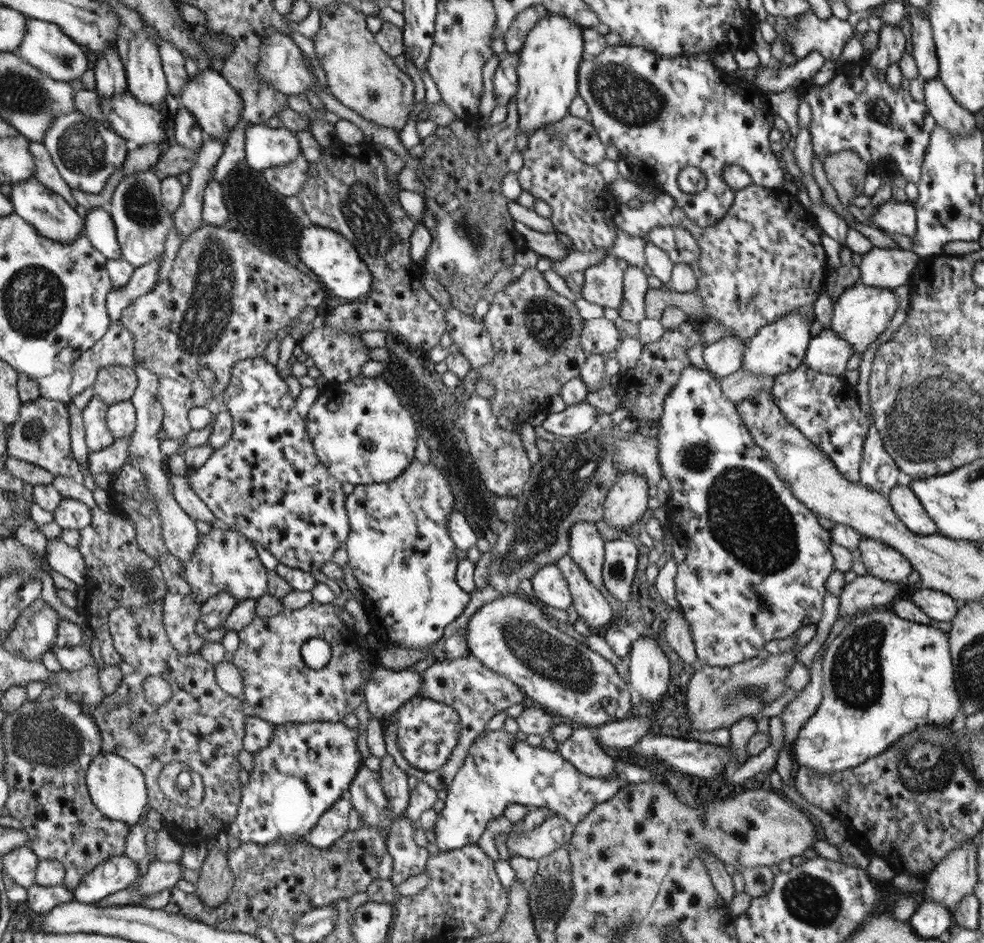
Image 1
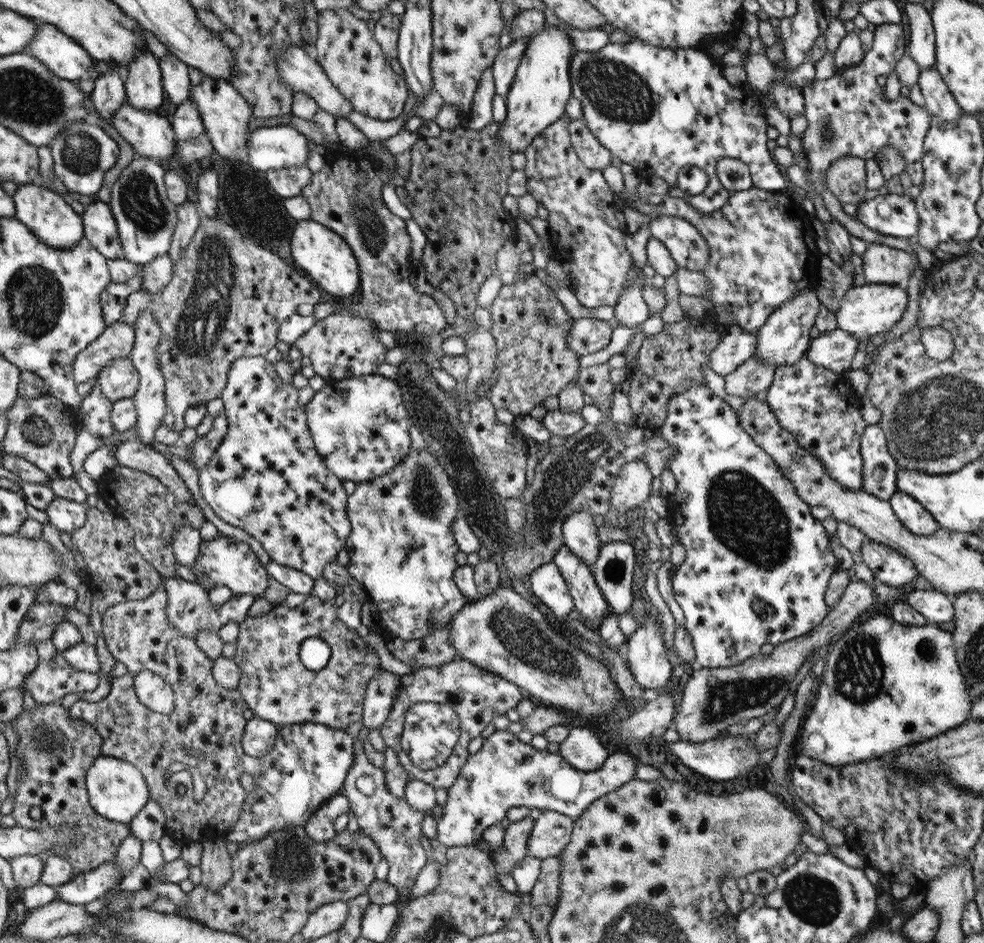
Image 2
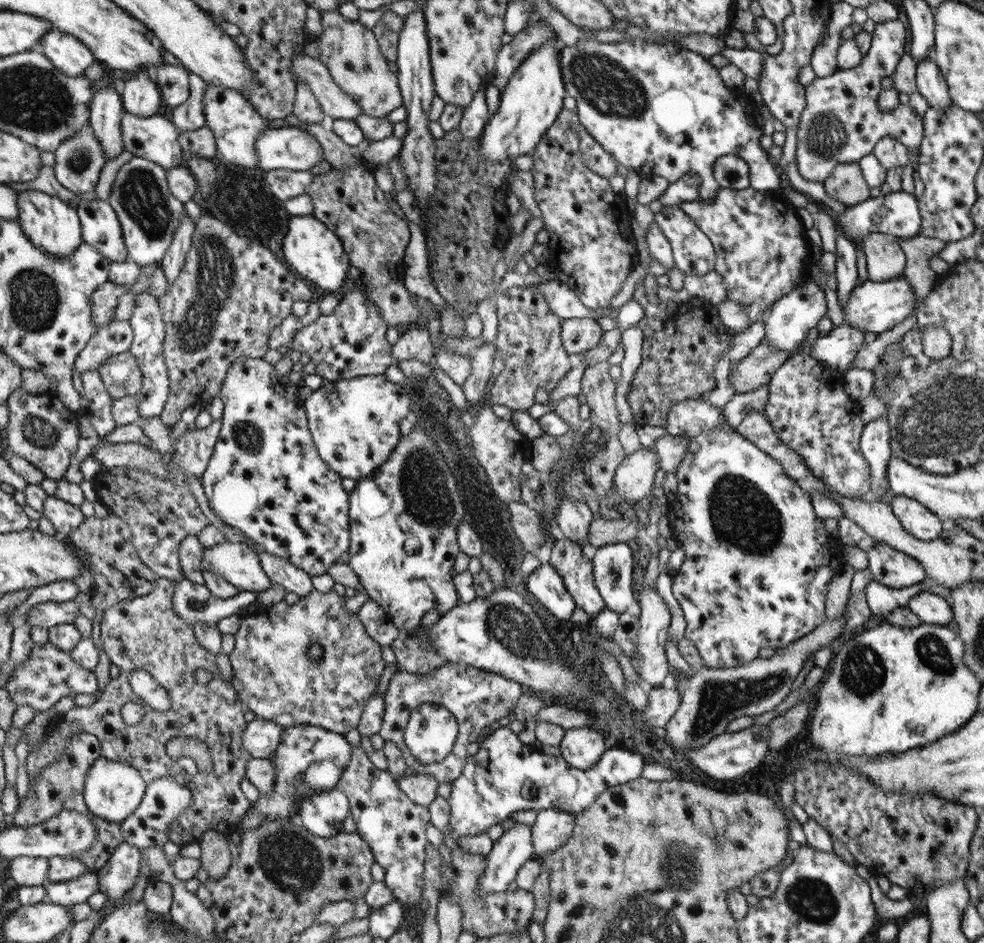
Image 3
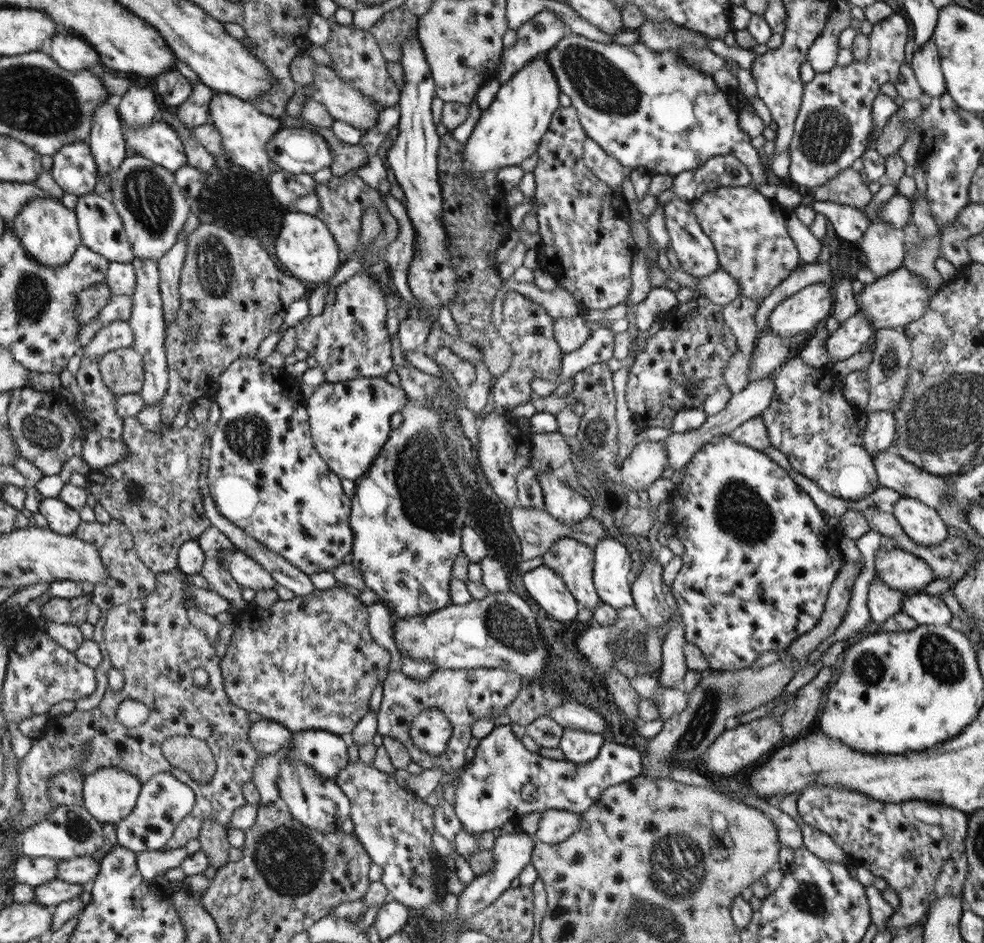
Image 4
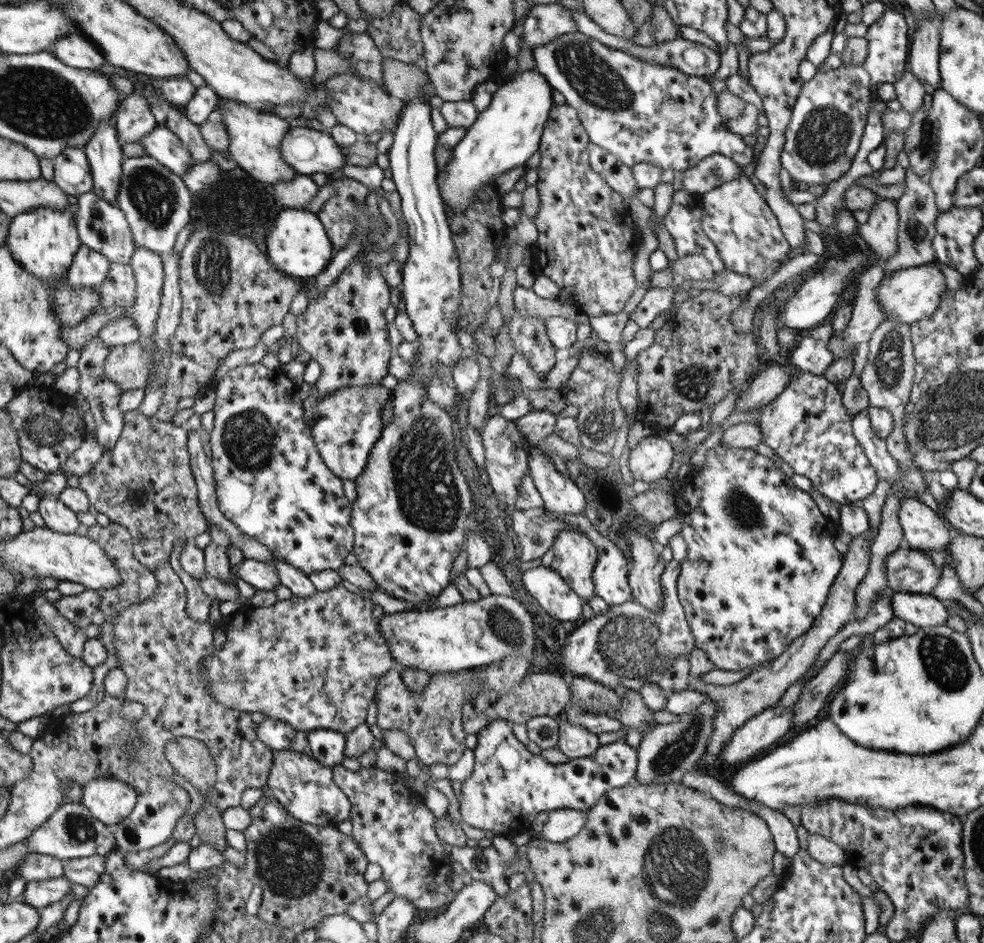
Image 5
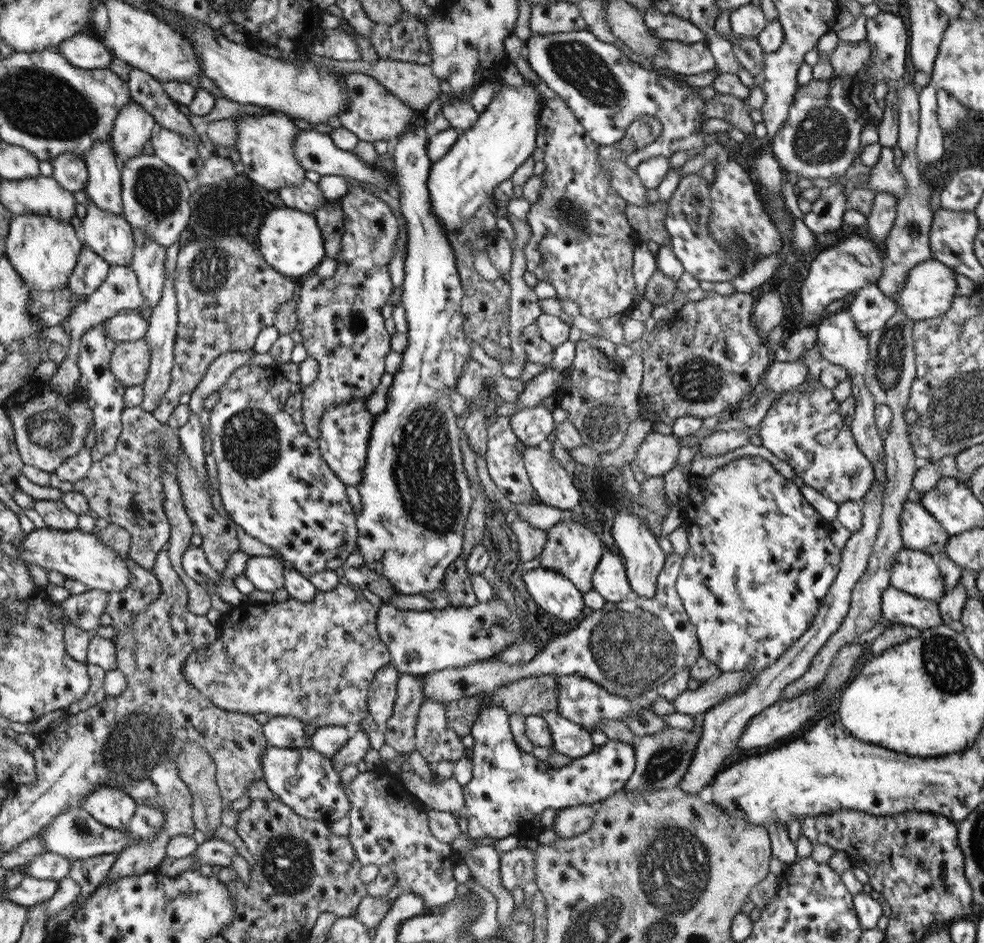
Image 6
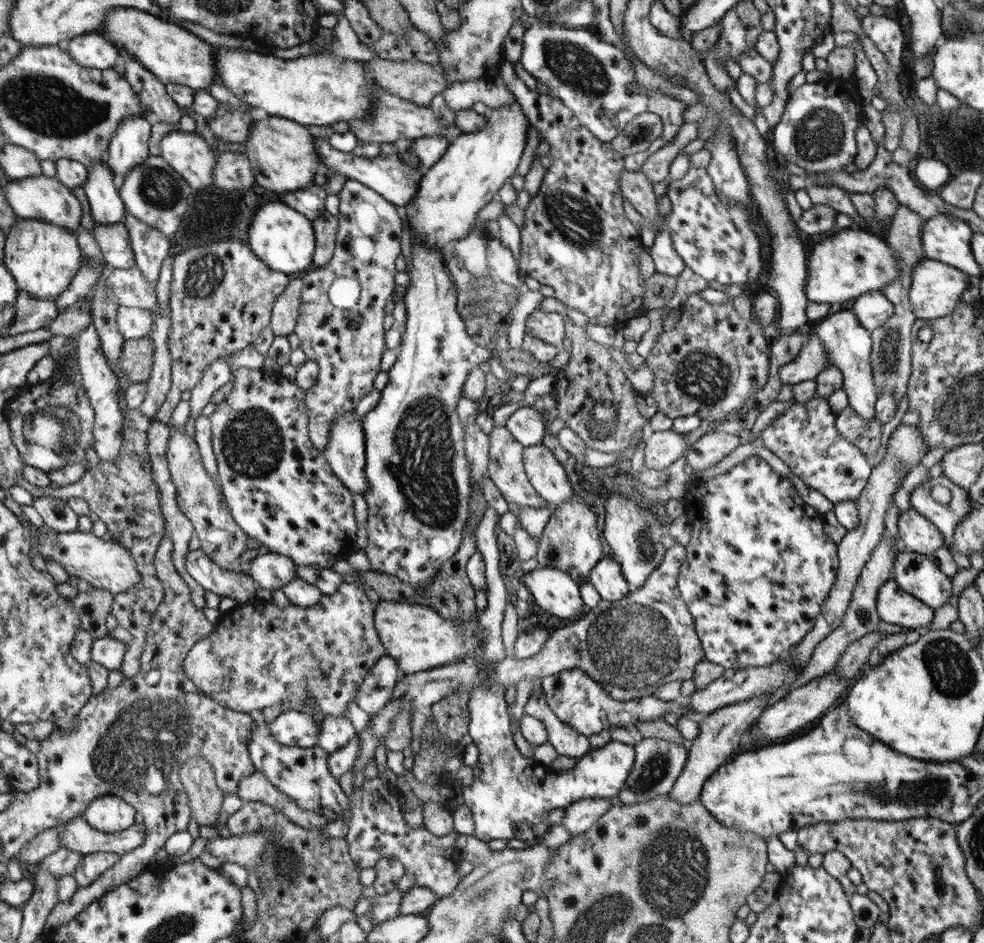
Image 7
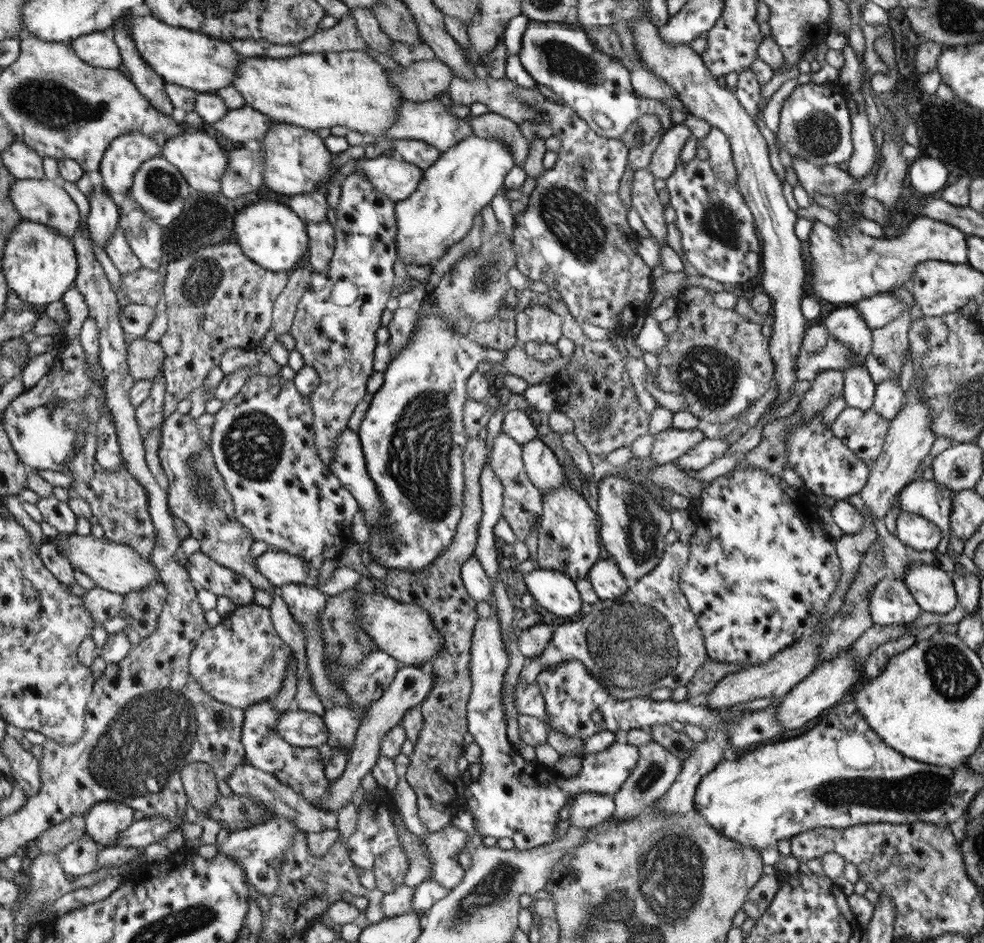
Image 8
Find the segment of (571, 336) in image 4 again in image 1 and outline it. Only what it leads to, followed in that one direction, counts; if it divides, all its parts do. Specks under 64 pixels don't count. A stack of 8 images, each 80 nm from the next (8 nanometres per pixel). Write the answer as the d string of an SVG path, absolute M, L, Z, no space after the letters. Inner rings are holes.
M607 318L585 319L585 329L582 330L582 347L586 354L608 353L613 355L620 347L619 330L614 322Z

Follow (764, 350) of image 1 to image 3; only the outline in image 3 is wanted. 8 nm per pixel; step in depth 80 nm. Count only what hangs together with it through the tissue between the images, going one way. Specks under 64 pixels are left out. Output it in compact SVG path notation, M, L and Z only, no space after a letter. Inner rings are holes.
M808 280L803 286L796 286L796 288L792 289L786 296L780 298L780 300L777 300L769 308L766 318L764 318L764 340L775 349L786 351L790 358L792 354L796 354L796 347L800 347L804 344L805 337L809 330L816 328L818 320L827 314L827 310L827 300L825 299L824 294L822 294L821 288L817 285L815 280Z

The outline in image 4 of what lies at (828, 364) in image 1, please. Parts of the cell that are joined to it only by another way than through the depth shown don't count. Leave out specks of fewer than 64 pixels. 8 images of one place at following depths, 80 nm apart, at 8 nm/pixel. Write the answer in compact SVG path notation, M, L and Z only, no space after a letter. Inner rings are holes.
M856 313L826 340L826 347L834 362L840 362L863 350L876 330L862 313Z

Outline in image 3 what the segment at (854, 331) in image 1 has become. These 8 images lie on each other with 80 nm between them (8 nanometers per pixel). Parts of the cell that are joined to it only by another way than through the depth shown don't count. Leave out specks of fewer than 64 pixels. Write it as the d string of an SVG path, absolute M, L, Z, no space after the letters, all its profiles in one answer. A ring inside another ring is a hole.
M905 276L894 278L884 282L864 281L851 290L845 314L846 324L850 324L856 330L862 330L870 337L882 334L894 329L904 322L908 316L912 316L916 306L912 285Z

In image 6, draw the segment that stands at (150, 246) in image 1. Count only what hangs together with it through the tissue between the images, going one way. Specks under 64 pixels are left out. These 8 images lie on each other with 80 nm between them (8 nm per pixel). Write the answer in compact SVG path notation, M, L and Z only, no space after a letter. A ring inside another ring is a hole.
M155 154L144 155L140 157L126 159L121 169L121 200L124 208L123 216L132 228L146 232L146 238L158 242L158 244L168 248L174 245L181 232L186 229L189 218L192 216L190 208L190 198L192 196L192 187L187 180L170 168L163 160L160 160Z

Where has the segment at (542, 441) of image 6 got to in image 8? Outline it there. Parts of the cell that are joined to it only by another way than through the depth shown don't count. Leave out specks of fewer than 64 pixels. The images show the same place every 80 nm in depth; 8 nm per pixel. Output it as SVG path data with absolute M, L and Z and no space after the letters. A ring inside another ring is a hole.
M508 411L501 422L501 432L510 435L516 442L526 444L538 438L542 418L530 411Z

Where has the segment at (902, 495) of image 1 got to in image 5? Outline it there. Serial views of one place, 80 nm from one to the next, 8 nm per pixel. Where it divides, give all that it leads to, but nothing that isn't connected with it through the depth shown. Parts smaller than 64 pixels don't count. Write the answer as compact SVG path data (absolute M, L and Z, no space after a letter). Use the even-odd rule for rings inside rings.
M917 496L906 498L901 502L899 521L903 530L903 538L910 549L919 551L947 548L950 532L946 524L938 517L934 505Z

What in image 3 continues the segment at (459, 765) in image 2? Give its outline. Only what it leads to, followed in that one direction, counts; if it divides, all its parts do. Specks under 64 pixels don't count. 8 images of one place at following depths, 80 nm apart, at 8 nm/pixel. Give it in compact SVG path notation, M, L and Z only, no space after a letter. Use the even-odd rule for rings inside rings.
M444 663L442 667L435 669L428 674L411 674L409 671L398 670L392 676L386 696L384 696L384 720L378 734L384 739L400 748L402 756L406 759L408 767L414 768L418 774L431 774L441 782L454 782L461 776L462 769L468 761L468 744L474 743L478 738L482 726L492 724L513 713L513 709L519 702L520 696L525 689L513 679L506 679L504 675L496 674L494 671L484 671L470 665ZM429 703L440 704L446 711L450 711L456 718L460 727L460 736L453 747L453 752L439 763L421 763L416 757L410 754L404 744L404 732L407 727L410 714L421 705Z

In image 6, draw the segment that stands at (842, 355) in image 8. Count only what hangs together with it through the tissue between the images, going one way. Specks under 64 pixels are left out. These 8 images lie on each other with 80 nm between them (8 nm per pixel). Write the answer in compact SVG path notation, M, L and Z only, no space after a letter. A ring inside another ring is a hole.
M774 361L765 372L765 376L751 397L758 400L771 392L786 392L794 389L807 380L808 367L802 361Z

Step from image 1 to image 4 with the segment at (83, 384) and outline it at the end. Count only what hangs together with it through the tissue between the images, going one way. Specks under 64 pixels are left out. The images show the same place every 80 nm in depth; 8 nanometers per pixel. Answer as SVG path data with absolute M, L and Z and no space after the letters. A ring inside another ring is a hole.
M115 321L102 326L92 341L80 350L82 360L99 360L114 349L128 348L134 343L135 336L128 321Z

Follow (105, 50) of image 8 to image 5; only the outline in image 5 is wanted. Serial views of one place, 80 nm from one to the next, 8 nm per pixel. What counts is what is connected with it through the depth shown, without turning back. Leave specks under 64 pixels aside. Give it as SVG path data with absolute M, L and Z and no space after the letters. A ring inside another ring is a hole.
M77 32L56 41L50 48L52 54L66 66L84 70L100 68L107 60L105 54L89 38Z

